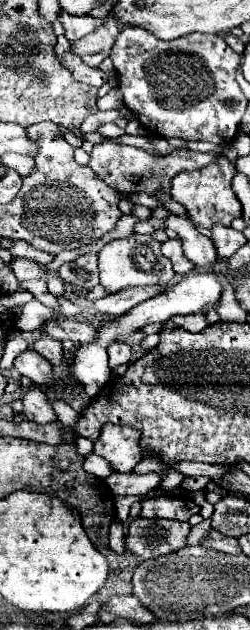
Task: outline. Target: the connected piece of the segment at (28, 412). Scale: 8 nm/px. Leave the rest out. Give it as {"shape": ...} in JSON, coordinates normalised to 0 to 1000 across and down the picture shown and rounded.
{"shape":[[[160,616],[112,619],[112,625],[96,625],[88,638],[96,638],[96,660],[120,670],[192,673],[192,670],[224,670],[232,667],[216,651],[208,651],[208,644],[184,635],[184,625]]]}

